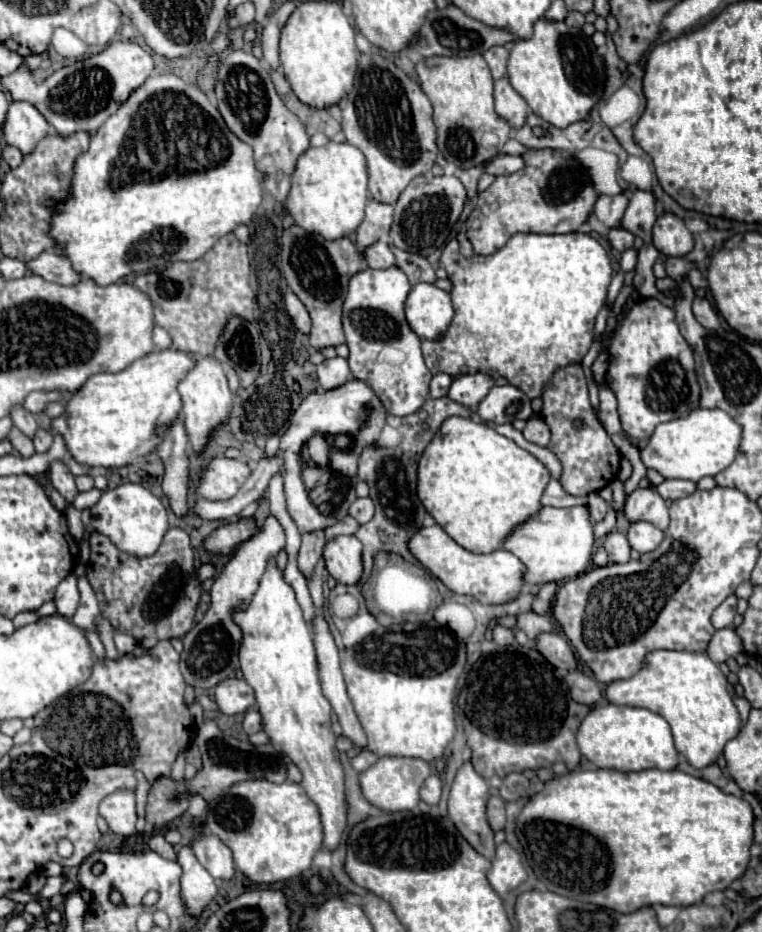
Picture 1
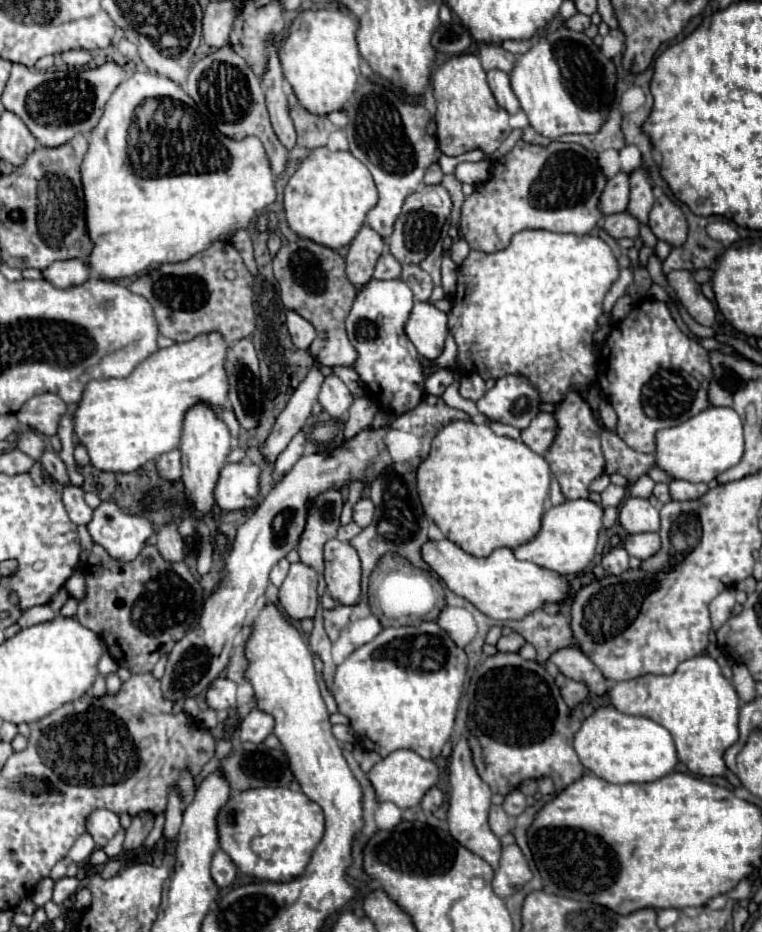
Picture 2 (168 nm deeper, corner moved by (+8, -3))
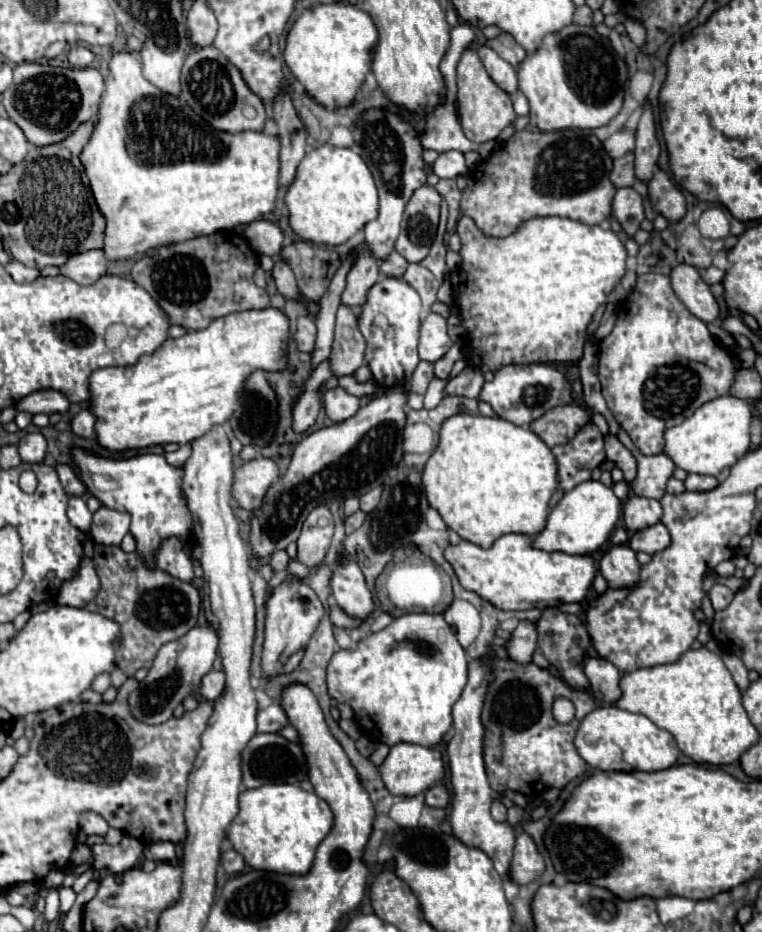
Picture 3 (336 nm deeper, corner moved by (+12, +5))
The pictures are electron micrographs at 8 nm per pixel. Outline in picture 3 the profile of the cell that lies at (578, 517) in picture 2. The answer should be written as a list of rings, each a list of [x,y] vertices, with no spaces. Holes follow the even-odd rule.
[[[598,480],[582,482],[574,490],[566,492],[558,506],[550,512],[546,528],[538,534],[534,546],[542,546],[542,550],[562,550],[566,554],[592,554],[612,536],[620,512],[622,502],[614,494],[612,486],[604,486]]]

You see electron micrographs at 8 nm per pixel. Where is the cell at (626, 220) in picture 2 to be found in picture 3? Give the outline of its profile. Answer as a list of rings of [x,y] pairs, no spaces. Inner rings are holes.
[[[618,188],[612,204],[614,212],[612,216],[622,224],[622,228],[634,236],[636,230],[640,228],[640,222],[644,220],[644,206],[642,206],[642,196],[632,188]]]

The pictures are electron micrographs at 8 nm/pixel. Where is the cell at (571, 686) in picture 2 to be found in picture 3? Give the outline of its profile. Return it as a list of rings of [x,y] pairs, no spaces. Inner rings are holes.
[[[546,608],[542,612],[542,618],[538,620],[538,646],[546,660],[558,670],[558,674],[576,690],[588,688],[588,678],[584,674],[584,658],[588,656],[588,650],[592,648],[590,634],[582,622],[580,616],[564,614],[558,608]]]

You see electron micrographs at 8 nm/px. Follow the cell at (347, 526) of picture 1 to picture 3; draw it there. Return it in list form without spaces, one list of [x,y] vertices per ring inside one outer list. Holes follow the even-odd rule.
[[[356,510],[354,514],[350,514],[350,516],[344,520],[344,524],[346,524],[346,534],[354,532],[356,528],[360,528],[360,526],[364,524],[364,520],[366,520],[366,512],[362,512],[362,510]]]

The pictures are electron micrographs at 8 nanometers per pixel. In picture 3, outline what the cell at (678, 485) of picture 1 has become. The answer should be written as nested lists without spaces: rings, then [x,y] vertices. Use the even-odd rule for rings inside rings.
[[[688,474],[688,478],[686,478],[684,484],[686,484],[686,490],[692,490],[692,492],[708,492],[708,490],[714,490],[720,482],[714,476]]]

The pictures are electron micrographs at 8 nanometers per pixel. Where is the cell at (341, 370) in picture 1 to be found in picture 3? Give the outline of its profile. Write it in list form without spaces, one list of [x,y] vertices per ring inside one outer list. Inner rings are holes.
[[[340,386],[324,394],[324,410],[334,422],[344,422],[358,412],[360,404],[356,396],[346,394]]]

